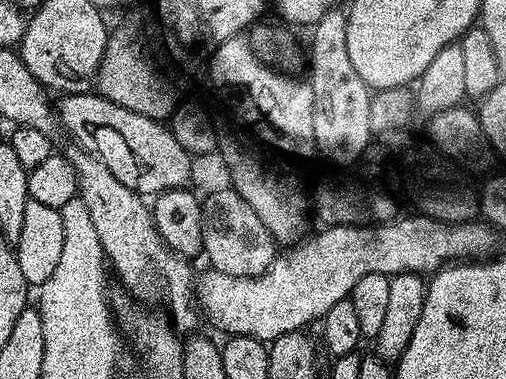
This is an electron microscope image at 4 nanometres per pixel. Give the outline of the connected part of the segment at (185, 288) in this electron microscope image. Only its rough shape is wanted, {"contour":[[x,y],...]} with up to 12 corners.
{"contour":[[75,142],[62,155],[102,250],[137,301],[195,333],[191,263],[145,197]]}

